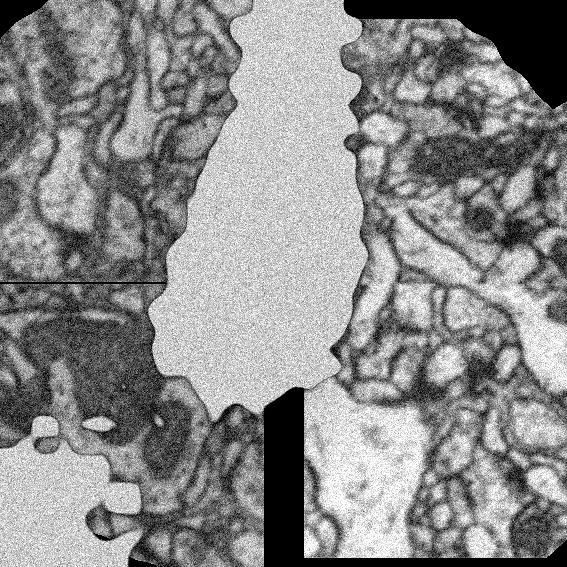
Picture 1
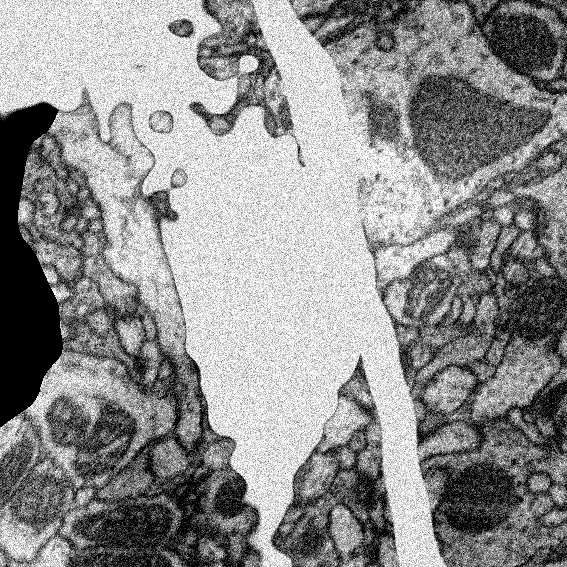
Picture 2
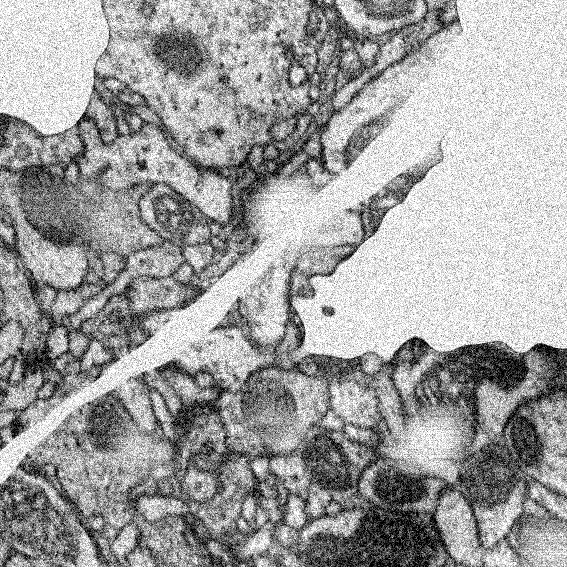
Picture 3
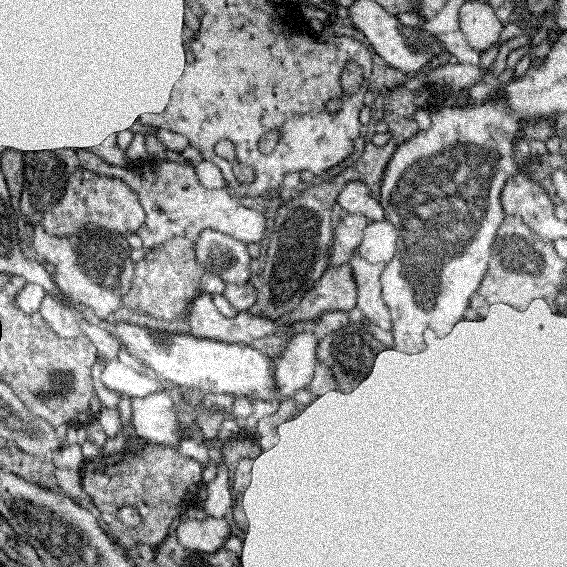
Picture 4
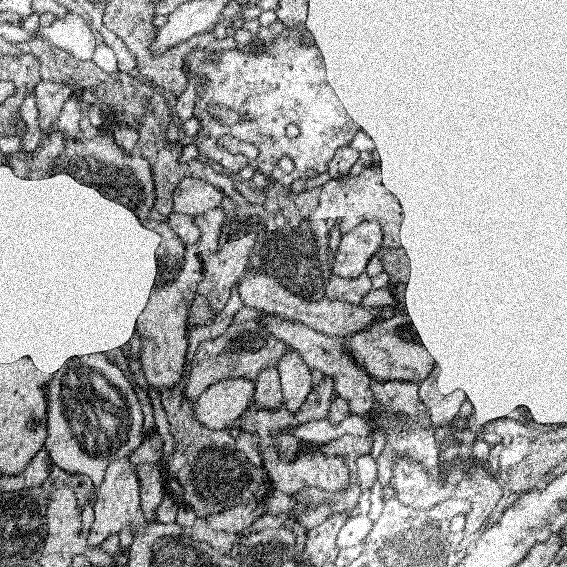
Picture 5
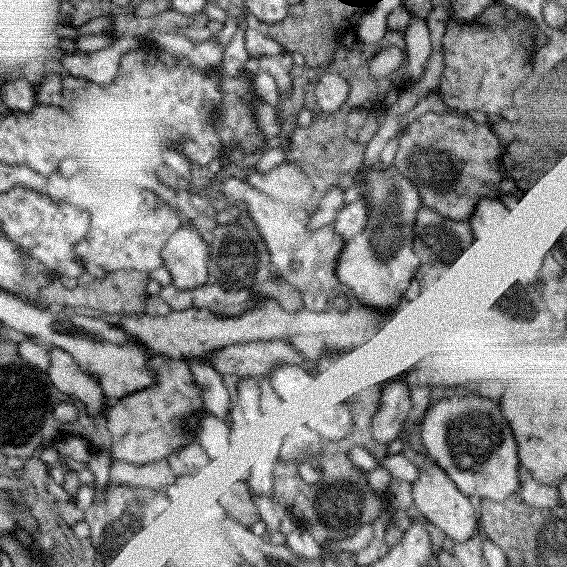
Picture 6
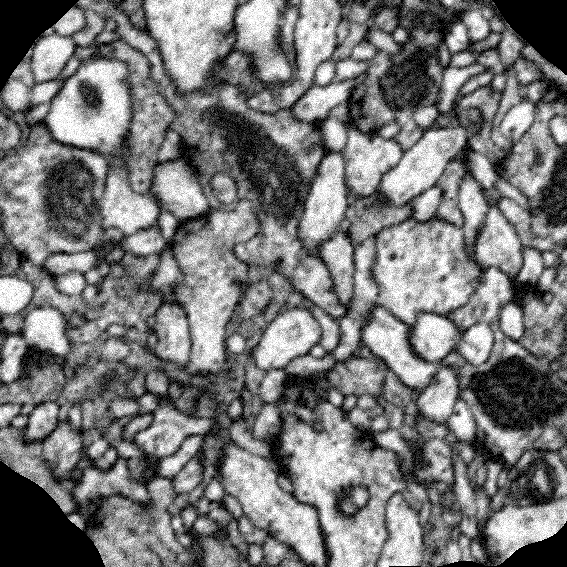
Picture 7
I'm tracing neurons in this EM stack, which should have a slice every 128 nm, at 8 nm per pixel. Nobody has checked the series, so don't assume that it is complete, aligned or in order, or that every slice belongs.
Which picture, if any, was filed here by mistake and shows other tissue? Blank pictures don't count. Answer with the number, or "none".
none

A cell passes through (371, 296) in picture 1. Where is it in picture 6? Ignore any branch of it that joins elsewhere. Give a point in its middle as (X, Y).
(350, 222)

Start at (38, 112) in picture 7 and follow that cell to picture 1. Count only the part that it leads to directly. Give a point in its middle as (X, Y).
(454, 453)

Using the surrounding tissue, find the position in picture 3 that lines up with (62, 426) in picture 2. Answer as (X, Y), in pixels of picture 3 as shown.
(498, 398)

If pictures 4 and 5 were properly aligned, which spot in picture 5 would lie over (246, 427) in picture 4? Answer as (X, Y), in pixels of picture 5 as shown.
(340, 421)

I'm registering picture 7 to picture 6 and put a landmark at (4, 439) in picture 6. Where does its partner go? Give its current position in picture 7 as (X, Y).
(544, 371)

